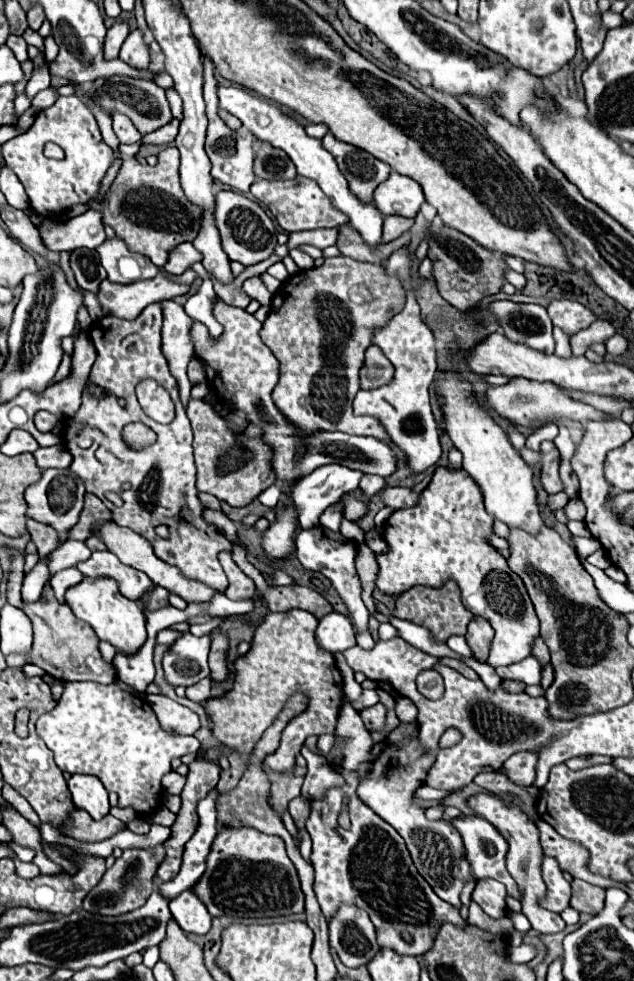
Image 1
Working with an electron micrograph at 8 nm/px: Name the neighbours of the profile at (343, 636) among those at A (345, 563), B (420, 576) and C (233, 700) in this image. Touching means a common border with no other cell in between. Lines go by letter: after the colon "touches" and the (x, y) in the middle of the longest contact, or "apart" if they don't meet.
A: touches (352, 624)
B: apart
C: touches (318, 642)

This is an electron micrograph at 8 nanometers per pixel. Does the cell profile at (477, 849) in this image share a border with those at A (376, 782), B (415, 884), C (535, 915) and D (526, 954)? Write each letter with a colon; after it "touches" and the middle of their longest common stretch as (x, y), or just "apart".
A: touches (463, 844)
B: apart
C: touches (506, 852)
D: apart

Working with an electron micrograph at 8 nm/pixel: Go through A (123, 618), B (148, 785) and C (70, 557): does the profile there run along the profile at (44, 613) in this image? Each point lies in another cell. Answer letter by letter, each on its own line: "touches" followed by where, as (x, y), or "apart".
A: touches (83, 620)
B: touches (92, 681)
C: apart

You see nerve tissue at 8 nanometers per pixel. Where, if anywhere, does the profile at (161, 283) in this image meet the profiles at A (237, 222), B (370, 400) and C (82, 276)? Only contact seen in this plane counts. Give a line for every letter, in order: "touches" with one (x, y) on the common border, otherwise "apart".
A: apart
B: apart
C: touches (99, 285)

